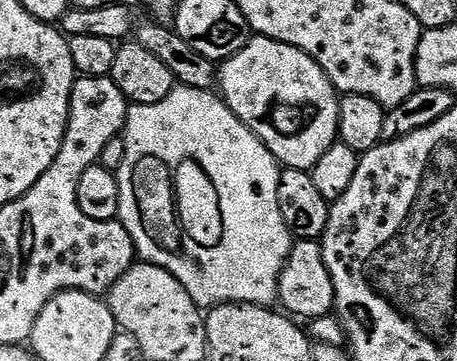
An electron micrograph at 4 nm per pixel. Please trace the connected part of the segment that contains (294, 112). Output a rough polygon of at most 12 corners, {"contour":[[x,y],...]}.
{"contour":[[260,35],[222,61],[227,109],[283,168],[337,143],[313,57]]}

